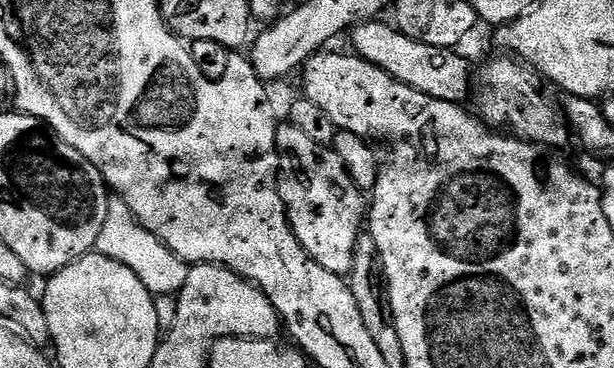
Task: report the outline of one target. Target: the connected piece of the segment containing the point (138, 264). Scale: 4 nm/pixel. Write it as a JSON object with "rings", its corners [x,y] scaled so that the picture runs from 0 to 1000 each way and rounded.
{"rings":[[[191,527],[181,530],[176,549],[176,592],[169,592],[169,625],[163,625],[156,682],[164,696],[208,723],[208,734],[215,734],[215,745],[221,745],[221,755],[228,755],[241,791],[257,810],[288,799],[300,777],[311,731],[311,720],[301,717],[280,679],[274,679],[265,652],[243,630],[218,590],[215,571],[208,571],[205,546]]]}

